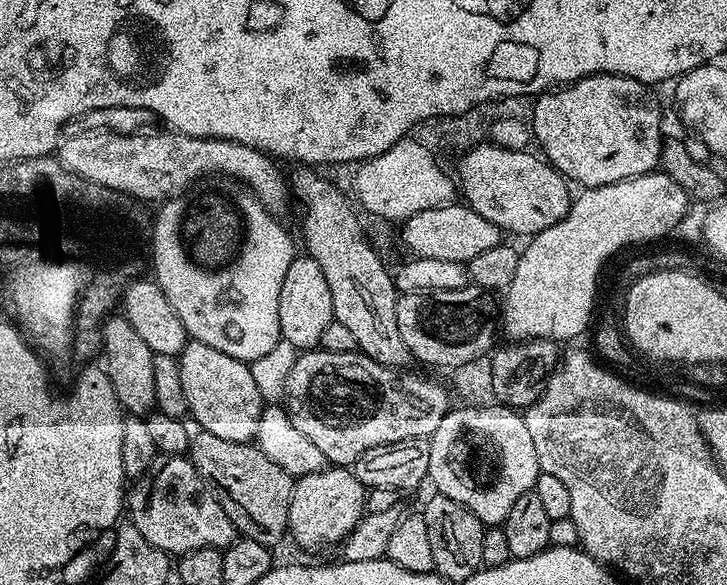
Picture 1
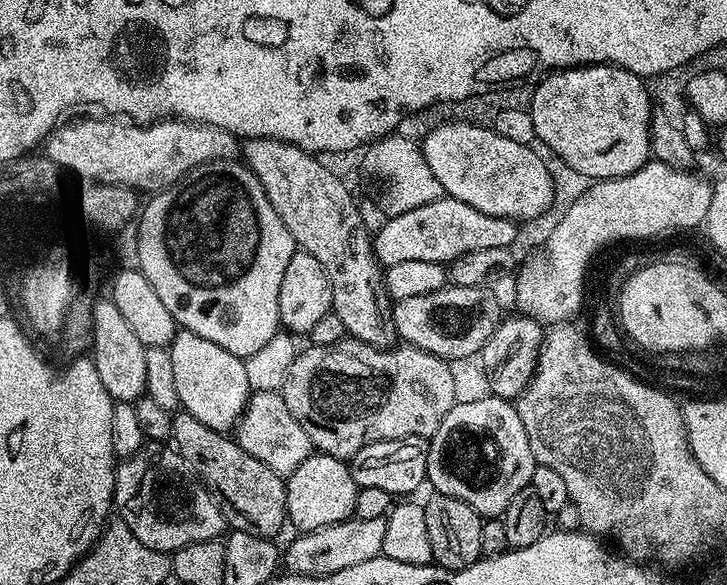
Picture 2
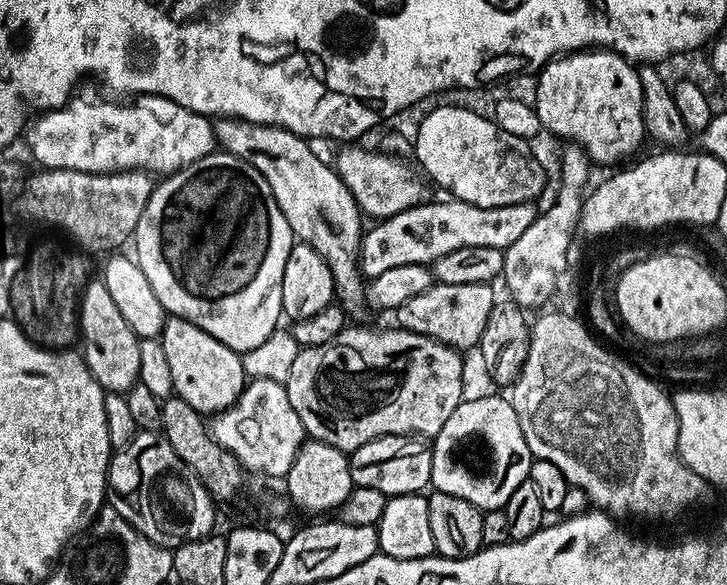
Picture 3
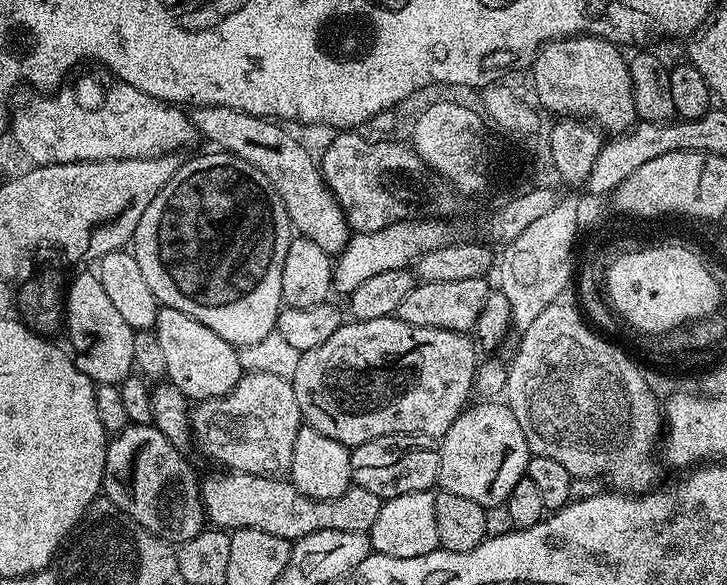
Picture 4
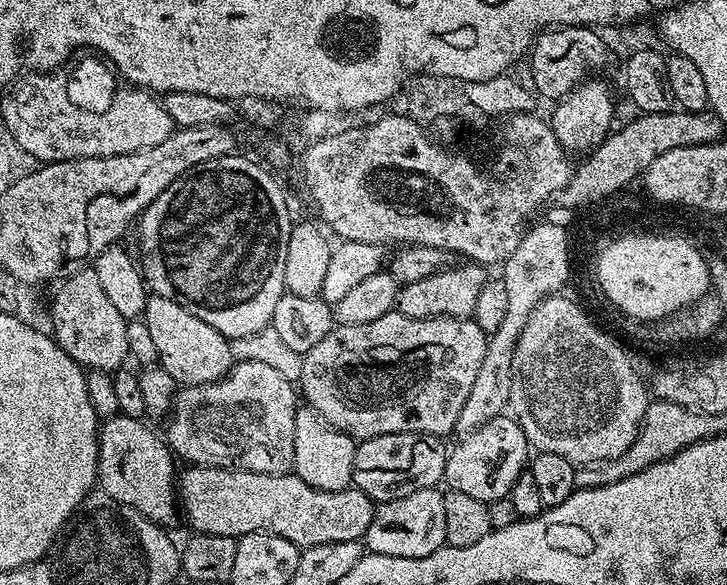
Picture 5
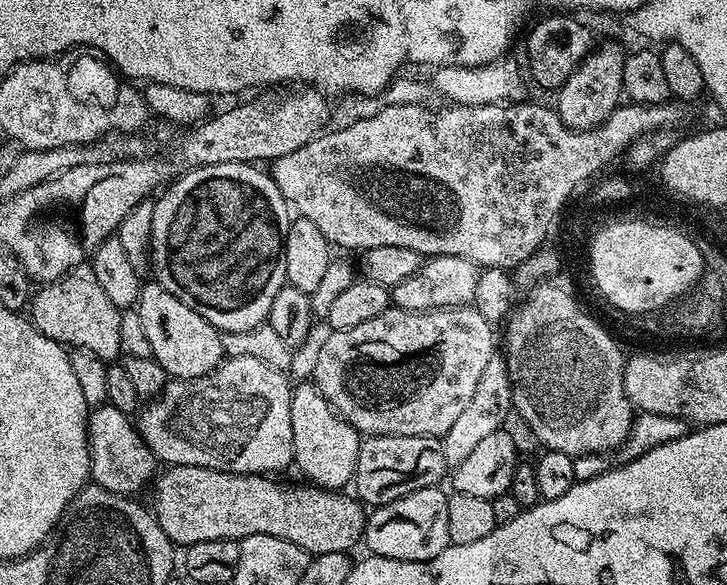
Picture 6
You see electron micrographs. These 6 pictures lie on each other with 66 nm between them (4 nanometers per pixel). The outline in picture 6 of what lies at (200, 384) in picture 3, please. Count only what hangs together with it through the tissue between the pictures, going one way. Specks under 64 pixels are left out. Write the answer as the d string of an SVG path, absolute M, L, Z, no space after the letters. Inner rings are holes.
M145 283L141 287L140 299L136 301L134 311L138 314L138 318L142 318L146 339L150 341L152 359L157 360L168 371L169 377L177 380L202 378L202 374L210 374L225 360L220 329L215 328L210 322L206 322L206 318L202 318L202 314L194 314L194 310L190 310L190 306L178 302L178 298L174 298L174 294L170 294L170 290L166 290L161 284Z

